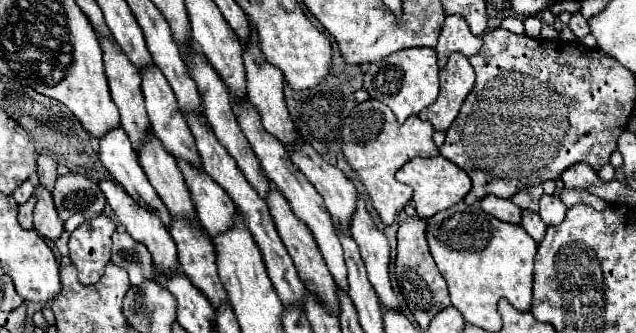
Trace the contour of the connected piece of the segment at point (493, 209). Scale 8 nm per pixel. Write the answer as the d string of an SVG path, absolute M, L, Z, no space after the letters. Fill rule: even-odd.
M486 195L480 201L480 207L486 213L494 215L496 219L500 219L500 221L520 223L520 207L516 207L510 199L500 199L500 197L494 197L494 195Z

